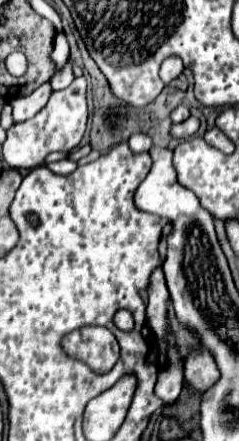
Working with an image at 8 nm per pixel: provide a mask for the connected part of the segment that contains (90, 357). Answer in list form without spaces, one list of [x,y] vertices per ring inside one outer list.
[[[82,327],[72,331],[62,339],[62,345],[68,355],[88,363],[94,371],[106,373],[114,367],[118,359],[116,337],[106,327]]]

